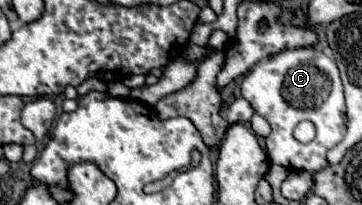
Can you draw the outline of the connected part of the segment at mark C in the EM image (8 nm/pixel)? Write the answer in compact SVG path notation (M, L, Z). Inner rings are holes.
M305 47L295 51L281 51L269 59L259 61L241 81L241 97L251 103L257 115L265 117L271 125L271 135L265 139L265 149L271 163L283 165L285 169L303 169L317 173L325 169L327 151L335 147L345 133L345 101L339 69L333 59L325 57L317 49ZM281 89L283 103L277 103ZM301 121L311 121L317 129L317 137L303 145L295 141L293 129Z

